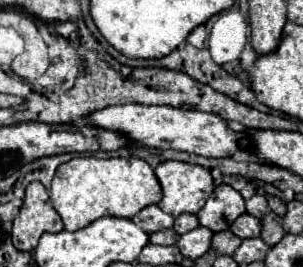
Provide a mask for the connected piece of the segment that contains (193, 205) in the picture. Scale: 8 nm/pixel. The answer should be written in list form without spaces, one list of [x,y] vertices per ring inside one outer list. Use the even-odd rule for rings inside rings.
[[[164,161],[154,169],[154,173],[164,193],[158,207],[174,217],[182,213],[198,213],[214,191],[210,171],[200,165]]]

